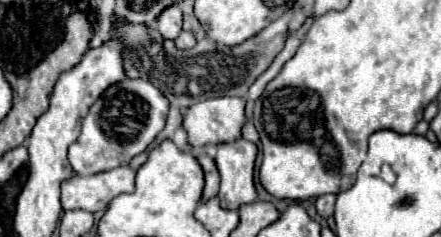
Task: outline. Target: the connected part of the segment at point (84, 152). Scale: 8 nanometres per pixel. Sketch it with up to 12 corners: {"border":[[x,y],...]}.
{"border":[[150,81],[110,85],[68,149],[86,177],[128,163],[164,129]]}

